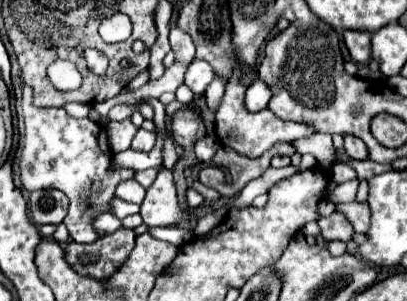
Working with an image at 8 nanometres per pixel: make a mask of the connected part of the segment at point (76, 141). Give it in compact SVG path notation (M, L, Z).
M23 85L23 117L25 137L19 161L21 185L27 191L35 187L49 187L63 191L71 205L65 217L65 227L73 241L93 243L99 235L93 229L93 219L101 213L109 213L109 199L115 193L117 183L133 177L131 169L111 171L111 153L107 147L105 127L91 119L75 119L65 109L37 109L33 107L33 89Z

